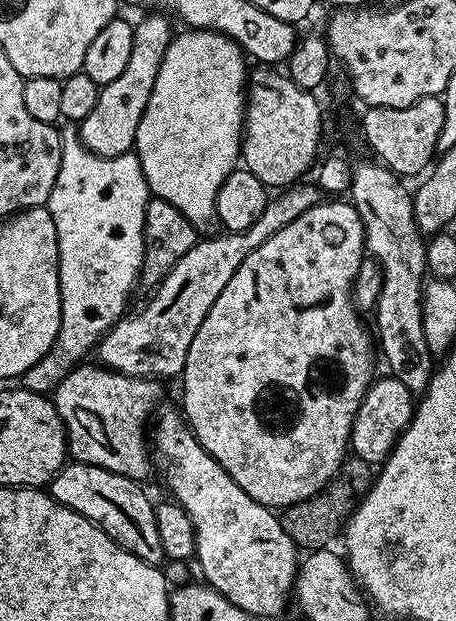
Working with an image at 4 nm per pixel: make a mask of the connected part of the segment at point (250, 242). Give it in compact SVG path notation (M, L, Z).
M297 183L277 192L280 194L277 197L275 194L268 200L262 215L258 215L258 219L254 219L254 223L250 223L250 227L246 227L246 231L237 233L224 231L221 232L221 237L208 237L205 241L204 238L197 240L196 245L190 247L190 251L186 252L159 285L151 290L152 298L141 307L140 313L129 312L100 338L98 342L99 364L105 369L113 369L116 373L124 373L128 377L179 378L186 367L186 354L190 351L190 343L194 339L194 335L198 335L198 327L202 327L202 319L206 319L210 307L214 307L214 299L218 299L218 295L222 295L222 287L226 287L226 283L230 283L234 271L238 271L238 267L242 267L246 255L250 255L250 251L258 251L258 247L262 247L262 243L266 243L266 239L278 235L278 231L282 231L282 227L294 223L294 219L298 219L298 215L318 207L325 200L326 194L319 184L304 184Z

